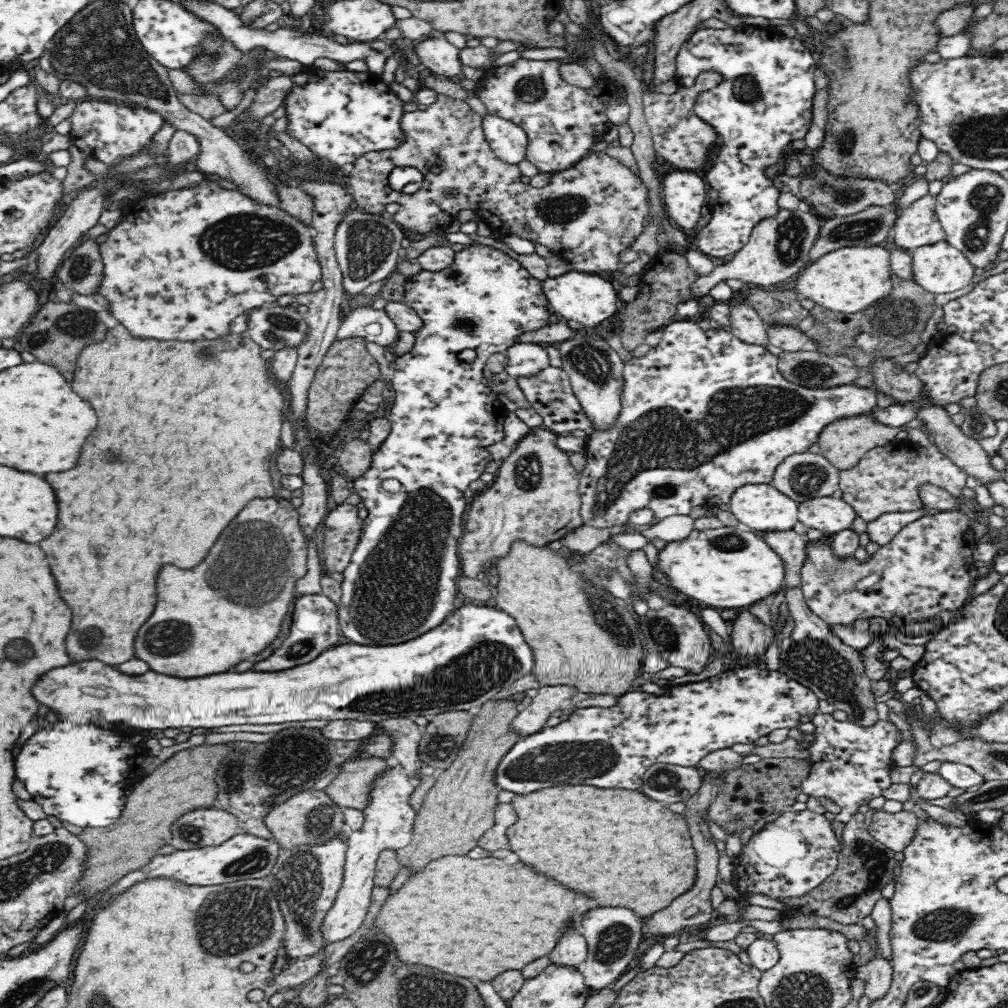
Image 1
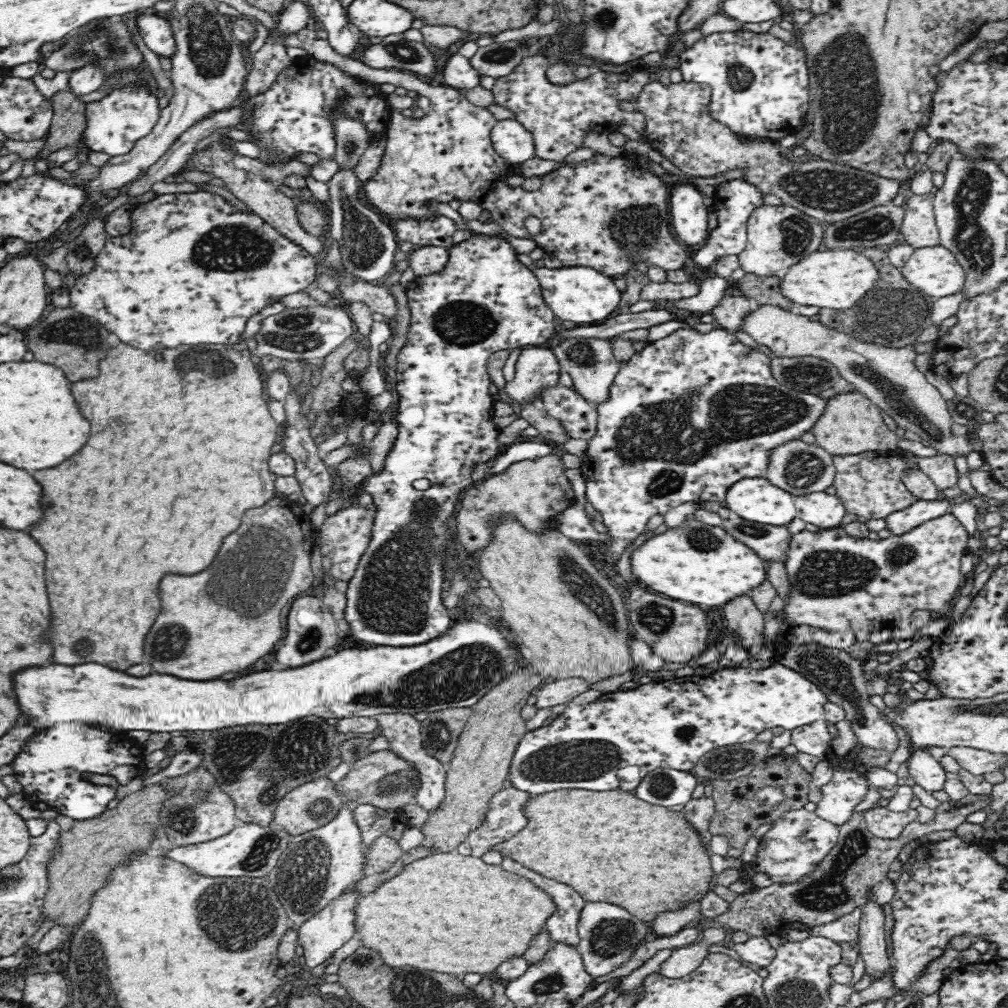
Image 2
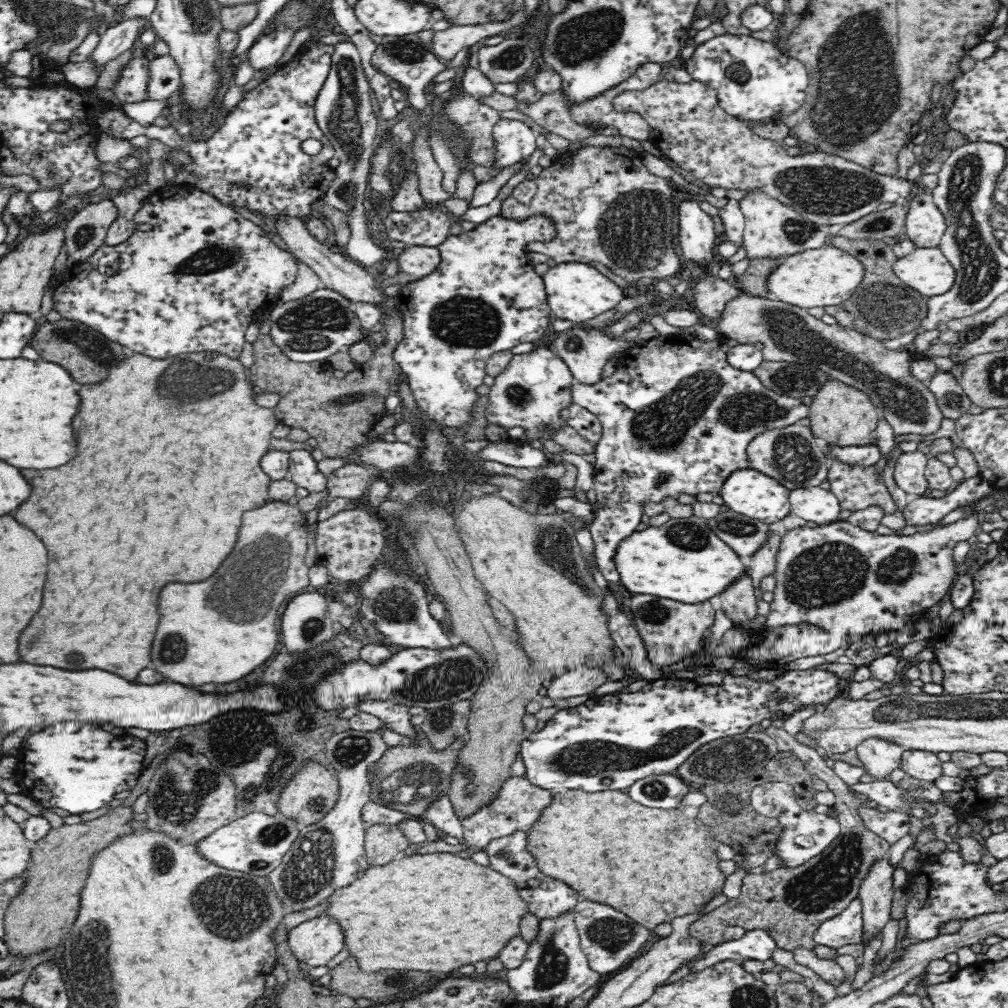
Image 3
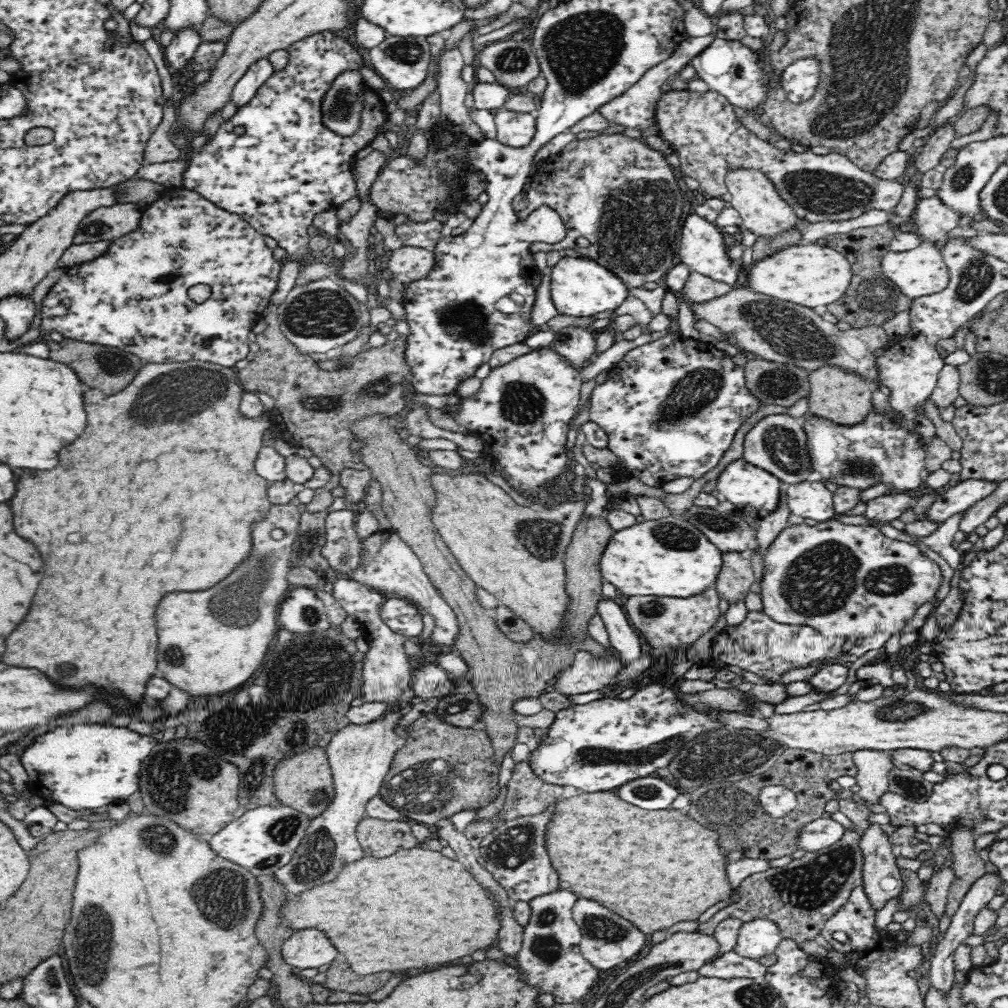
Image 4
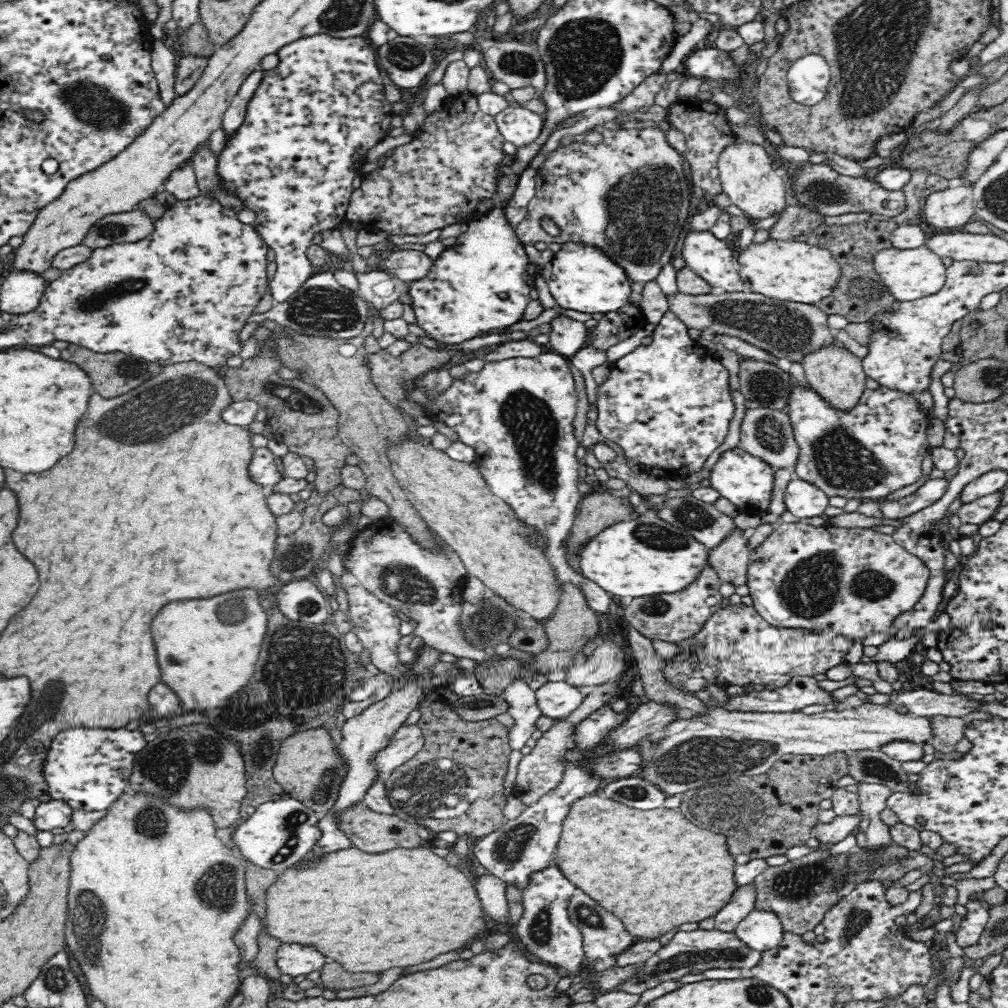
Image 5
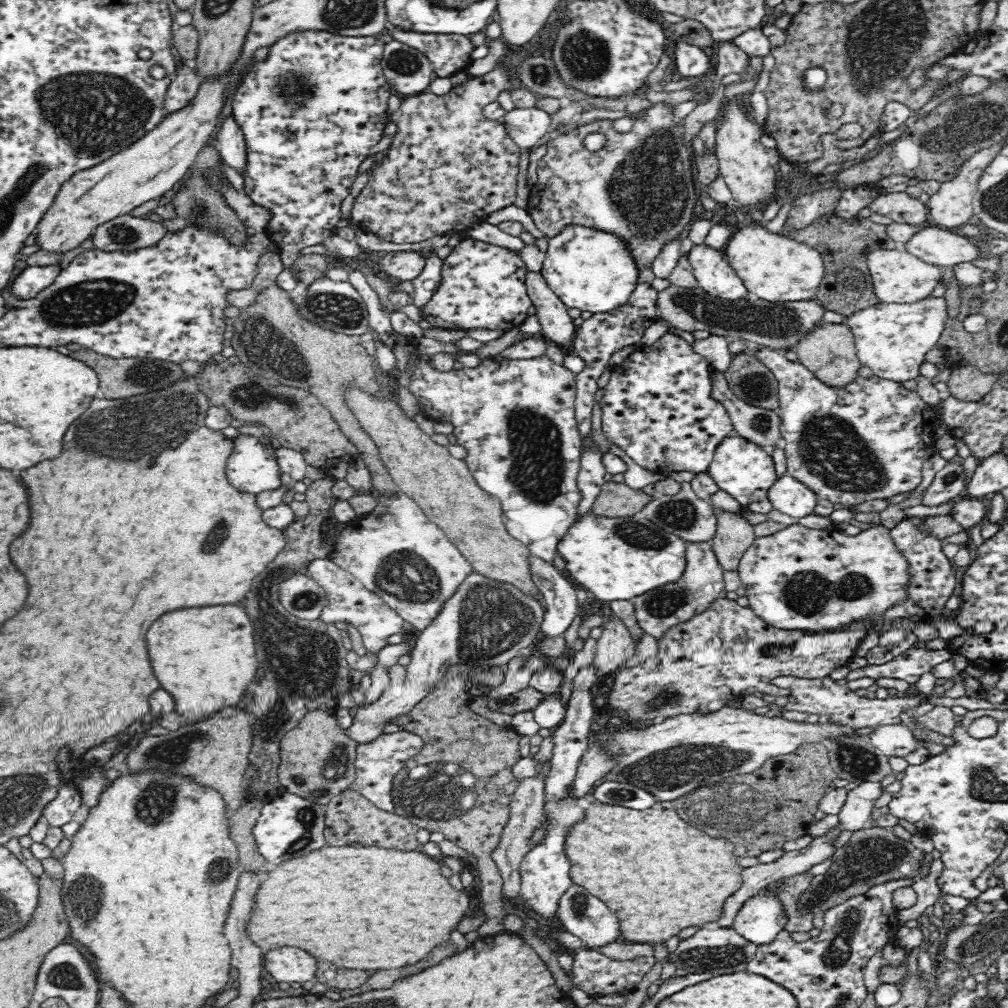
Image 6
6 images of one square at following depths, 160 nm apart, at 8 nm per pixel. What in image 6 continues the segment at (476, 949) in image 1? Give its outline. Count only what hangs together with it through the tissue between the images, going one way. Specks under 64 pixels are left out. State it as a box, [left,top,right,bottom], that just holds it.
[246,846,470,970]

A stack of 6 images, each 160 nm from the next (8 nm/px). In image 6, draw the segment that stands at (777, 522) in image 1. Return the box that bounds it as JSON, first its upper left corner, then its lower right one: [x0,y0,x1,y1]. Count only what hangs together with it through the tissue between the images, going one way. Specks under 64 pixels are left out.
[707,434,779,514]

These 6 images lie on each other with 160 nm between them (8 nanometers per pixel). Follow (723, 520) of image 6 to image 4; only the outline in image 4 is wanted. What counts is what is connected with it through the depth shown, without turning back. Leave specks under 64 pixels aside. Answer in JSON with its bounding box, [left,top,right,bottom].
[714,551,757,604]

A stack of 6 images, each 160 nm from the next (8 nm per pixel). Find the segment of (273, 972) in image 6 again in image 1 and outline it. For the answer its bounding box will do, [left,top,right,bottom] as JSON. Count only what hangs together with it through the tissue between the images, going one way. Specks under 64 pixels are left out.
[320,766,416,944]

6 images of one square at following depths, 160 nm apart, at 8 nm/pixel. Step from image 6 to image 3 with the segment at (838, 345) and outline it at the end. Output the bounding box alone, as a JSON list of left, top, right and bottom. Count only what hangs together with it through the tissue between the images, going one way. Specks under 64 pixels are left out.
[808,377,879,446]

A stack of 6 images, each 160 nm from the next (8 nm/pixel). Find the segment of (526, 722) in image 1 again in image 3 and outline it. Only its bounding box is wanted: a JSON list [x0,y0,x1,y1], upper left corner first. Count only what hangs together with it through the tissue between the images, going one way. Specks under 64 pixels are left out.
[547,666,608,701]

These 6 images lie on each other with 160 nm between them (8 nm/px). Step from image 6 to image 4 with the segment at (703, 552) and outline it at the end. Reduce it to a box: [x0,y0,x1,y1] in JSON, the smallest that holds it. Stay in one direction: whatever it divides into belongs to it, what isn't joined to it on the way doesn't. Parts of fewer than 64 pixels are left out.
[600,586,723,698]

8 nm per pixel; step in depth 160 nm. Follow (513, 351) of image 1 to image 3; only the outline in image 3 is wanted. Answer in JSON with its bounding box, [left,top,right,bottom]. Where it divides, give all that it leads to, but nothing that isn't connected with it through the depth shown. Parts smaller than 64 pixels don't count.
[484,348,575,453]

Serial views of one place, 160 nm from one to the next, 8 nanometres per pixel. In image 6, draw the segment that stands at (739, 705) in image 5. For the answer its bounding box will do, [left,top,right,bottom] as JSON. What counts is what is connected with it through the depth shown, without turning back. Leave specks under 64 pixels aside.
[774,676,926,730]

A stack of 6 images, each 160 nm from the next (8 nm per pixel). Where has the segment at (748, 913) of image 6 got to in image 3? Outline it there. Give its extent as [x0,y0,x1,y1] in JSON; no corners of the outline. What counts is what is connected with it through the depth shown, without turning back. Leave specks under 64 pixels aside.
[689,928,777,973]

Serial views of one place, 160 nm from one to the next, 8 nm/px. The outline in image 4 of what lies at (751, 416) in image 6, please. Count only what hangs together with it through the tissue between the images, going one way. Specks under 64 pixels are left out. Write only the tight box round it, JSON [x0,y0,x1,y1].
[743,413,820,484]

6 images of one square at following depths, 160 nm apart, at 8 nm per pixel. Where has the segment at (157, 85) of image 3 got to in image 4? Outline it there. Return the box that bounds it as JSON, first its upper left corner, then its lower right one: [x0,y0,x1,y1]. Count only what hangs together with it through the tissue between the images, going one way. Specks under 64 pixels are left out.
[166,26,202,71]

